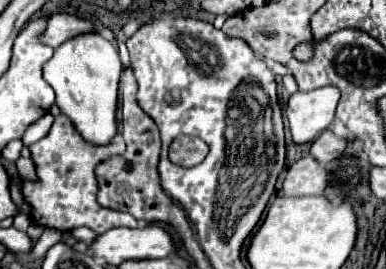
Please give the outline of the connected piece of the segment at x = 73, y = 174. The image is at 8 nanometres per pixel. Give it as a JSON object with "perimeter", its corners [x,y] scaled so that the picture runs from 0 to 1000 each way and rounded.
{"perimeter":[[[153,428],[137,450],[132,487],[96,532],[75,539],[80,599],[91,613],[96,673],[60,665],[60,740],[80,777],[80,822],[101,844],[132,844],[158,866],[199,851],[199,844],[231,844],[251,874],[267,859],[282,859],[293,844],[355,844],[355,814],[319,784],[288,784],[251,755],[251,665],[246,665],[246,621],[277,591],[277,576],[319,576],[324,532],[313,494],[293,509],[293,524],[272,546],[231,539],[199,502],[194,472],[168,428]]]}

